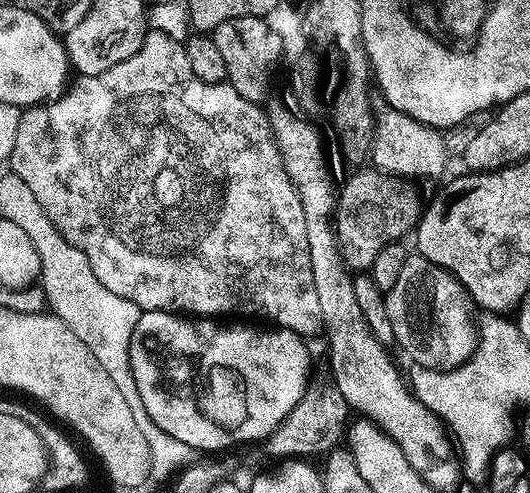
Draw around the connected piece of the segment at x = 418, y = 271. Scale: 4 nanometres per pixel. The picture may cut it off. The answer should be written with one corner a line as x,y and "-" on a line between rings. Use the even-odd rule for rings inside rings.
418,253
410,254
396,285
386,295
395,343
424,369
449,370
471,357
478,341
473,302
462,283
447,269
429,263

